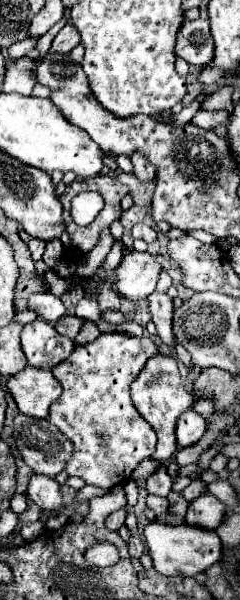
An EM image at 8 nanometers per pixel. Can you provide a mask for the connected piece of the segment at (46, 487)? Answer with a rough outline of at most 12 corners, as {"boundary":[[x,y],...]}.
{"boundary":[[33,474],[27,494],[43,510],[63,506],[59,484]]}

